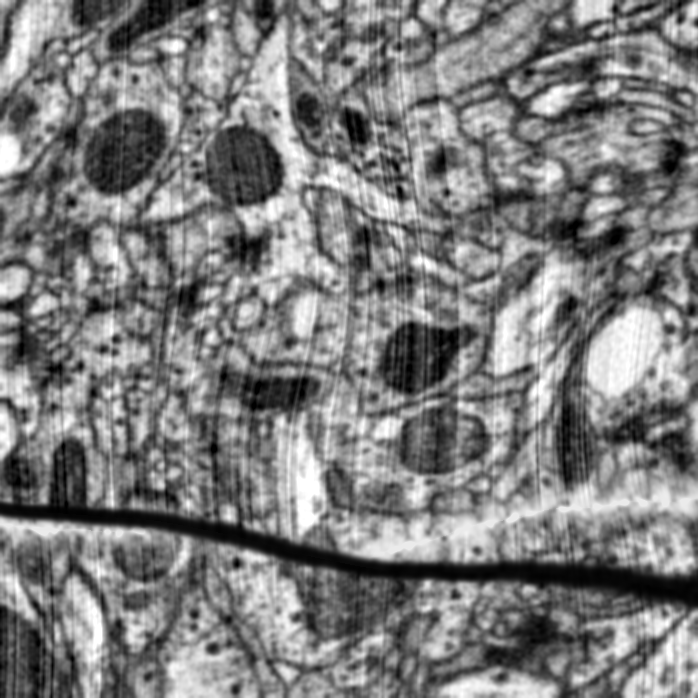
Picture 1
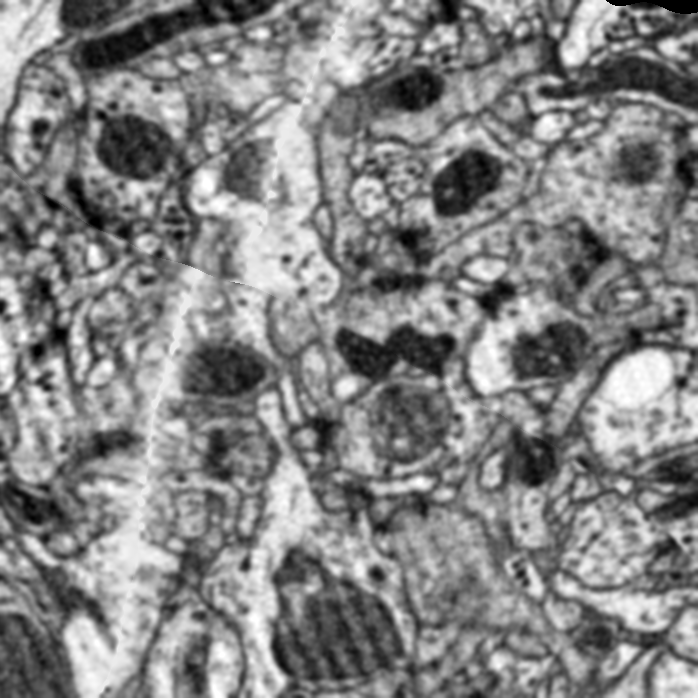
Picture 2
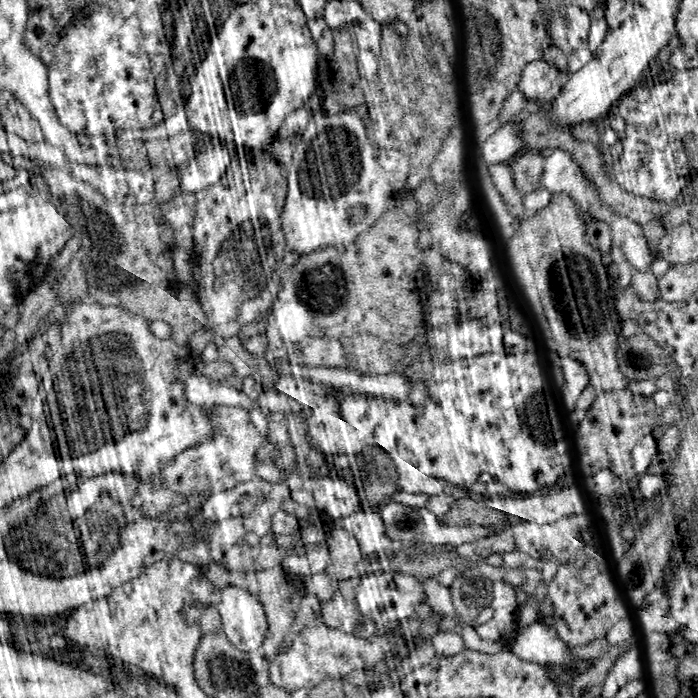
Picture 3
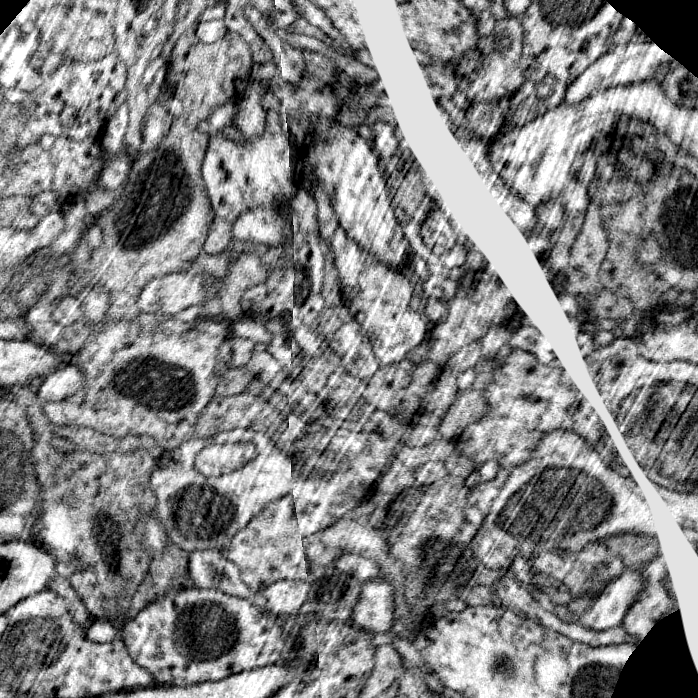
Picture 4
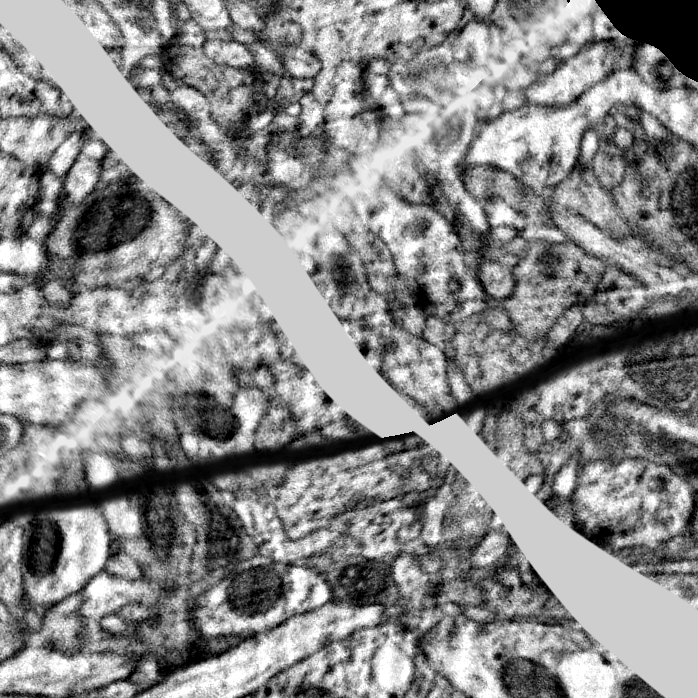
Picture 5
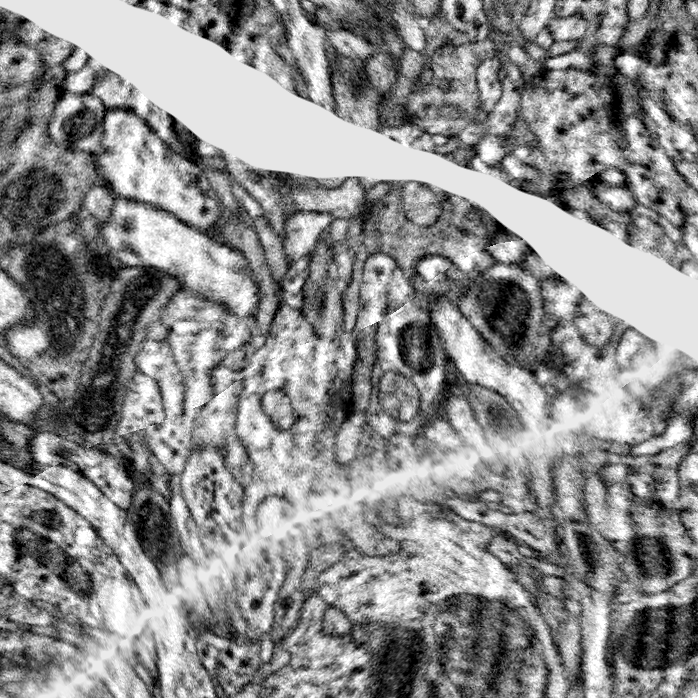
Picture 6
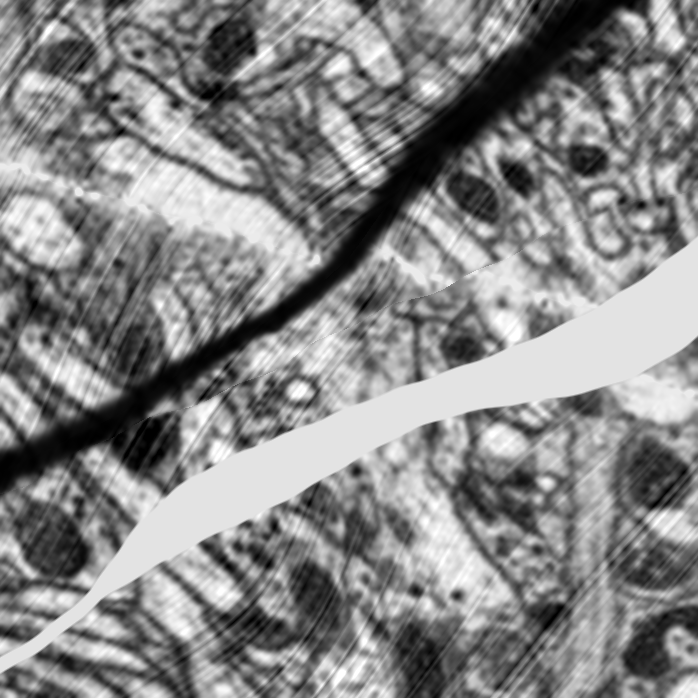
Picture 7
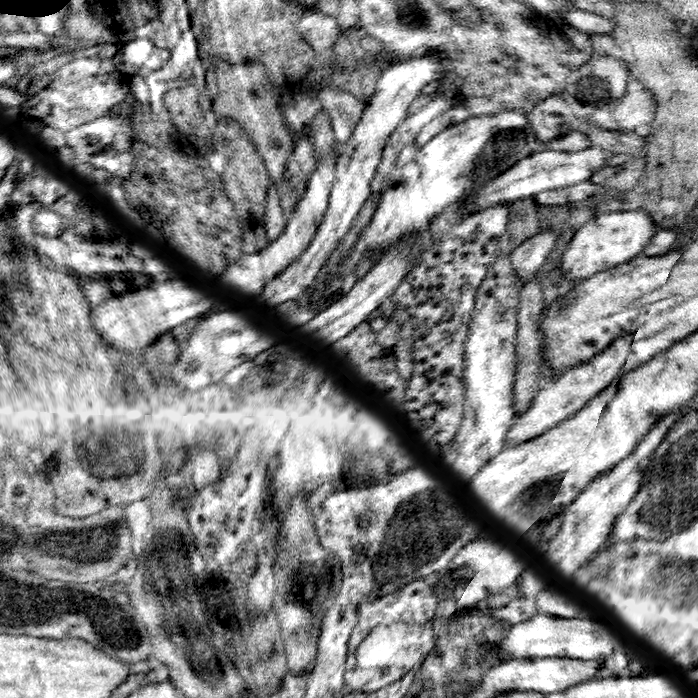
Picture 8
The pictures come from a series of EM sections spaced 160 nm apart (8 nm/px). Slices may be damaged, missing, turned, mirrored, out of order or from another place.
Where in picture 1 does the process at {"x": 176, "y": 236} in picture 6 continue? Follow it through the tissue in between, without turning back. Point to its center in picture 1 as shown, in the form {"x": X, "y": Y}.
{"x": 557, "y": 98}

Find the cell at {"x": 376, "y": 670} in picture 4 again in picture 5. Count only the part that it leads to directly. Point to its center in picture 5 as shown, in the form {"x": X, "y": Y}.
{"x": 423, "y": 679}

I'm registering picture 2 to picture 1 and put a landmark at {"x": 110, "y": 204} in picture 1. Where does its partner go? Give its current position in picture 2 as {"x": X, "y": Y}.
{"x": 139, "y": 190}

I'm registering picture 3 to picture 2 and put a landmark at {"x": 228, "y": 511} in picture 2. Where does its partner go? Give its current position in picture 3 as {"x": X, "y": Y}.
{"x": 226, "y": 484}

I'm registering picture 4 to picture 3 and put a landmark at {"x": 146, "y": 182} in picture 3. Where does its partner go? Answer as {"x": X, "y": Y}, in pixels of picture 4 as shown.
{"x": 344, "y": 578}

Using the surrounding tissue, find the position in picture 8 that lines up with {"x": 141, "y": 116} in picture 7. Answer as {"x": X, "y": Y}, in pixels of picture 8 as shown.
{"x": 517, "y": 130}

